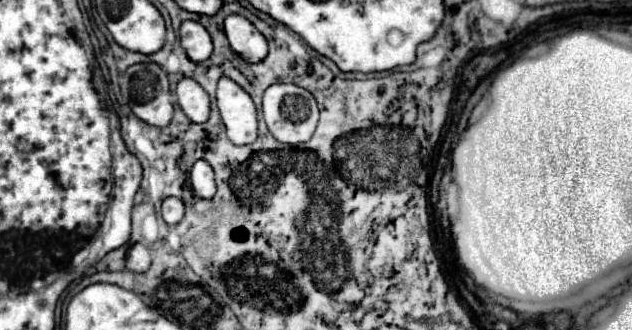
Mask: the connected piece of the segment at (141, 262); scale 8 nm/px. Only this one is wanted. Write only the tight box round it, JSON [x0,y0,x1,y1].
[126,243,150,273]

